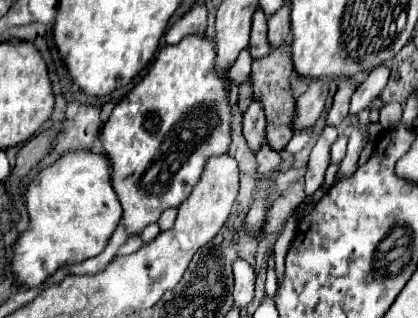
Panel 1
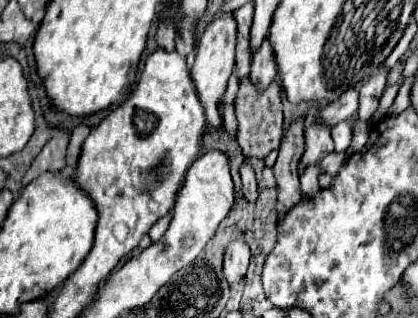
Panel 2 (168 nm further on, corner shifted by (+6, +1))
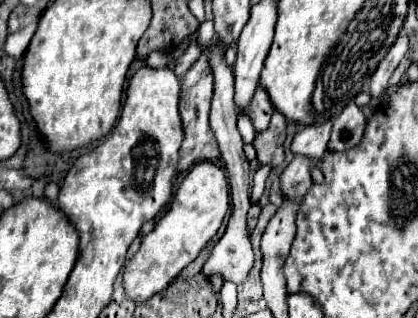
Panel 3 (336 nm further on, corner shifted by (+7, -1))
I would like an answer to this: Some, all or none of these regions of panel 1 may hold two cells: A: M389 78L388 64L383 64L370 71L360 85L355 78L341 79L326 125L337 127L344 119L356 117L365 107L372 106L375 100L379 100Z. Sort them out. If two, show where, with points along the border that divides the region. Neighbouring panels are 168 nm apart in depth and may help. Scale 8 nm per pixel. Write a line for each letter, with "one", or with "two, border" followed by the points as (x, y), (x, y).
A: two, border (357, 84), (349, 98), (348, 114), (350, 116)

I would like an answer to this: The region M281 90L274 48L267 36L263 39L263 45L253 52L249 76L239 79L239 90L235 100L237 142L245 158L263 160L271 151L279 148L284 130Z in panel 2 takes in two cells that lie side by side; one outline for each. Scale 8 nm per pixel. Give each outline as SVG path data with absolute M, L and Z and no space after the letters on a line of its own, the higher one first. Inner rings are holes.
M269 36L265 37L263 45L256 52L253 52L249 77L259 90L264 89L270 82L278 79L276 56L269 41Z
M249 76L239 79L239 90L235 100L235 116L238 122L237 142L245 158L264 159L279 148L283 135L283 103L281 100L281 82L273 80L264 89L259 90Z

